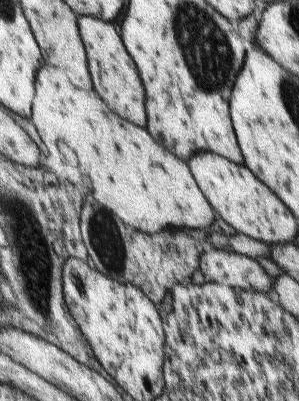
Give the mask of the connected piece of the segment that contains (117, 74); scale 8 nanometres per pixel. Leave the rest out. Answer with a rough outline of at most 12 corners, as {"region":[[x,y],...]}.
{"region":[[79,19],[93,89],[146,127],[144,89],[114,27]]}

